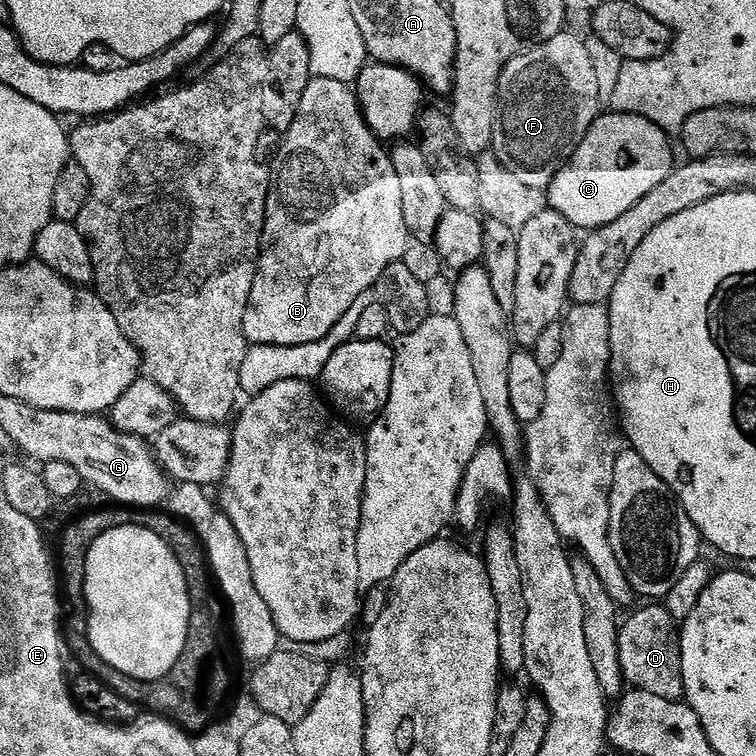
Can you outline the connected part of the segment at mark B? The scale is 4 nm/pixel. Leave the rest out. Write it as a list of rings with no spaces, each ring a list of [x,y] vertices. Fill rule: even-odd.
[[[313,78],[313,79],[311,79],[311,80],[309,80],[309,82],[308,82],[308,85],[307,85],[307,86],[306,86],[306,90],[305,90],[305,91],[304,91],[304,93],[303,93],[303,94],[302,94],[302,102],[301,102],[301,103],[300,103],[300,105],[299,105],[299,106],[298,106],[298,110],[297,110],[297,111],[296,111],[296,117],[295,117],[295,118],[294,118],[294,122],[293,122],[293,123],[292,123],[292,125],[291,125],[291,126],[290,126],[290,130],[289,130],[289,131],[288,131],[288,132],[285,132],[285,133],[283,133],[283,136],[282,136],[282,139],[281,139],[281,141],[280,141],[280,143],[279,143],[279,145],[278,145],[278,147],[277,147],[277,149],[276,149],[276,151],[275,151],[275,153],[274,153],[274,159],[273,159],[273,160],[272,160],[272,161],[271,161],[271,164],[270,164],[270,167],[271,167],[271,169],[272,169],[272,180],[271,180],[271,182],[269,182],[269,184],[268,184],[268,201],[267,201],[267,202],[266,202],[266,214],[265,214],[265,215],[264,215],[264,233],[263,233],[263,234],[262,234],[262,238],[261,238],[261,239],[260,239],[260,259],[259,259],[259,260],[257,260],[257,262],[256,262],[256,277],[255,277],[255,278],[254,278],[254,286],[253,286],[253,287],[252,287],[252,289],[251,289],[251,290],[250,290],[250,298],[249,298],[249,299],[248,299],[248,305],[247,305],[247,306],[246,306],[246,314],[245,314],[245,315],[244,315],[244,337],[246,337],[246,339],[247,339],[247,340],[248,340],[248,342],[249,342],[249,345],[253,345],[253,344],[265,344],[265,345],[266,345],[266,346],[274,346],[274,342],[303,342],[303,343],[304,343],[304,344],[309,344],[309,343],[310,343],[310,342],[312,342],[312,338],[320,338],[320,334],[322,334],[322,338],[326,338],[326,334],[330,334],[330,333],[331,333],[331,332],[332,332],[332,331],[333,331],[333,330],[335,330],[335,328],[336,328],[336,323],[338,323],[338,321],[340,321],[340,319],[341,319],[341,318],[342,318],[342,314],[346,314],[346,310],[350,310],[350,306],[354,306],[354,302],[355,302],[355,301],[356,301],[356,300],[358,300],[358,299],[361,299],[361,297],[363,297],[363,296],[364,296],[364,295],[365,295],[365,294],[364,294],[364,293],[363,293],[363,292],[368,292],[368,293],[371,293],[371,292],[372,292],[372,291],[373,291],[373,289],[375,289],[375,286],[376,286],[376,283],[377,283],[377,282],[378,282],[378,278],[379,278],[379,277],[380,277],[380,275],[381,275],[381,274],[382,274],[382,270],[386,270],[386,266],[390,266],[390,265],[391,265],[391,264],[394,264],[394,263],[397,263],[397,262],[400,262],[400,261],[403,261],[403,258],[404,258],[404,252],[405,252],[405,250],[407,250],[407,248],[408,248],[408,245],[409,245],[409,243],[410,243],[410,233],[409,233],[409,230],[408,230],[408,227],[407,227],[407,226],[406,226],[406,218],[402,218],[402,189],[401,189],[401,187],[400,187],[400,184],[399,184],[399,183],[398,183],[398,173],[397,173],[397,172],[395,172],[395,171],[394,171],[394,162],[393,162],[393,161],[392,161],[392,154],[391,154],[391,151],[389,151],[389,149],[388,149],[388,148],[387,148],[387,147],[385,147],[385,145],[384,145],[384,144],[383,144],[383,143],[382,143],[382,141],[381,141],[381,139],[380,139],[380,137],[379,137],[379,136],[375,136],[375,134],[373,134],[373,133],[372,133],[372,131],[371,131],[371,130],[370,130],[370,126],[369,126],[369,125],[368,125],[368,123],[367,123],[367,122],[366,122],[366,118],[365,118],[365,117],[364,117],[364,111],[363,111],[363,110],[361,110],[361,109],[360,109],[360,98],[359,98],[359,96],[357,96],[357,95],[356,95],[356,93],[355,93],[355,91],[353,91],[353,89],[352,89],[352,88],[351,88],[351,87],[349,87],[349,85],[347,85],[347,84],[343,84],[343,83],[342,83],[342,82],[338,82],[338,81],[334,81],[334,80],[333,80],[333,78]],[[258,320],[260,320],[260,322],[266,322],[266,324],[264,324],[264,330],[262,330],[262,332],[264,332],[264,334],[258,334]]]

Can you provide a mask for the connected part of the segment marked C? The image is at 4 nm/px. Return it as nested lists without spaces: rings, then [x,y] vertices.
[[[605,111],[597,116],[572,157],[548,185],[547,207],[562,214],[577,230],[601,228],[606,222],[614,222],[672,173],[672,144],[668,140],[669,133],[638,114]]]

